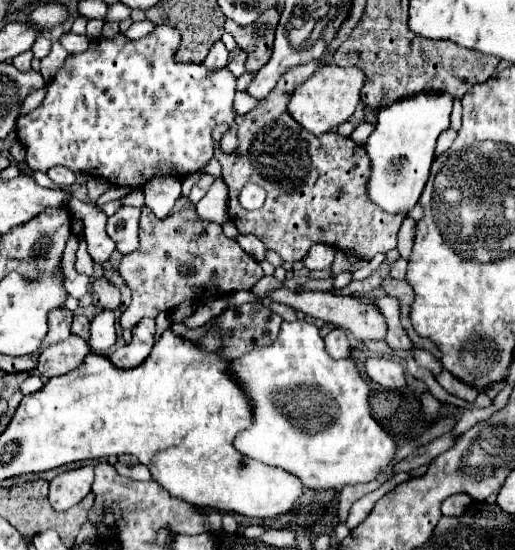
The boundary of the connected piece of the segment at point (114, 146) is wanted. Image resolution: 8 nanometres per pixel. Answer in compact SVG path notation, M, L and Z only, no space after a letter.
M156 26L156 30L140 40L128 40L122 34L114 36L112 40L92 40L86 52L80 54L70 54L64 62L64 66L54 74L54 78L48 82L48 94L44 98L44 102L18 118L18 140L26 150L26 166L28 170L40 170L46 172L52 166L68 166L72 172L86 172L90 176L98 176L108 180L112 186L132 186L132 188L142 188L150 178L154 176L176 176L182 178L188 172L194 172L198 168L202 168L210 158L212 158L212 148L214 148L214 140L212 140L212 130L216 124L232 124L234 122L234 112L232 112L232 102L234 102L234 94L236 94L236 76L232 76L232 72L228 68L222 70L208 70L204 64L180 64L174 60L174 52L180 48L180 34L176 32L176 28L172 26Z

